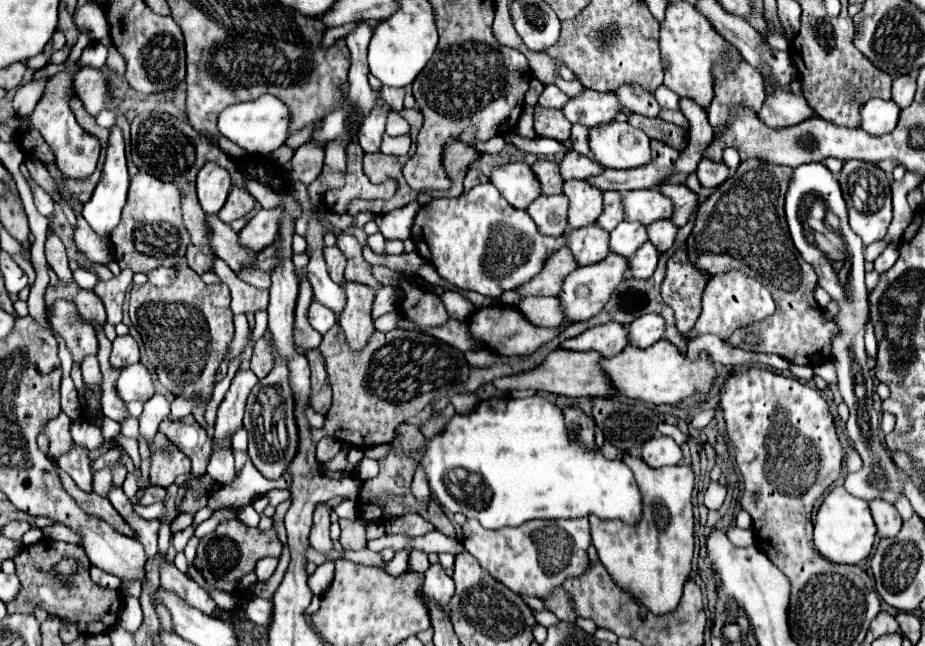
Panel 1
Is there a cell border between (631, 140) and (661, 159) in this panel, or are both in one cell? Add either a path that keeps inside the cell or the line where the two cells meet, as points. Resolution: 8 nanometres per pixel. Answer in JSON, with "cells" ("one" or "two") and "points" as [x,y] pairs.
{"cells":"two","points":[[605,169],[625,170],[628,168],[637,168],[638,166],[644,166],[644,164],[648,164],[648,162],[651,160],[651,148],[649,139]]}

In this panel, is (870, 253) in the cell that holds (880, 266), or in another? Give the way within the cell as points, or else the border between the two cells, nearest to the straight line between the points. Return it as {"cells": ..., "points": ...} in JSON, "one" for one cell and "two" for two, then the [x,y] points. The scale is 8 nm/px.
{"cells":"two","points":[[874,262],[874,260],[876,260],[876,258],[878,258],[878,256],[880,256],[880,254],[882,254],[882,252],[889,245],[898,244]]}

